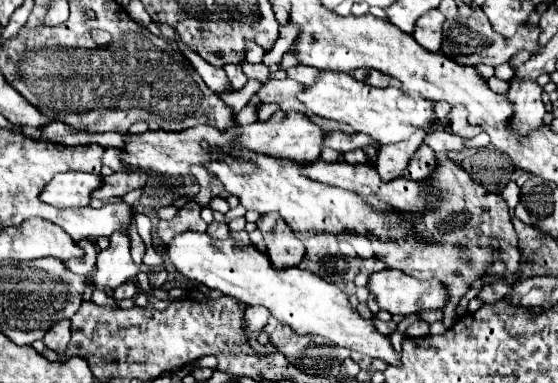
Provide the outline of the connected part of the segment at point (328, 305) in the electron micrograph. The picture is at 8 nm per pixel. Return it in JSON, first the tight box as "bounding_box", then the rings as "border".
{"bounding_box":[168,232,400,366],"border":[[[184,232],[170,240],[168,256],[188,280],[204,284],[212,290],[220,290],[222,294],[228,294],[248,306],[268,308],[270,316],[288,326],[294,334],[322,336],[336,346],[386,360],[392,366],[400,366],[400,356],[390,346],[390,340],[378,334],[370,320],[362,320],[358,316],[358,312],[350,306],[348,296],[340,288],[308,270],[274,270],[268,256],[262,254],[252,242],[244,244],[234,238],[214,240],[208,234]]]}

